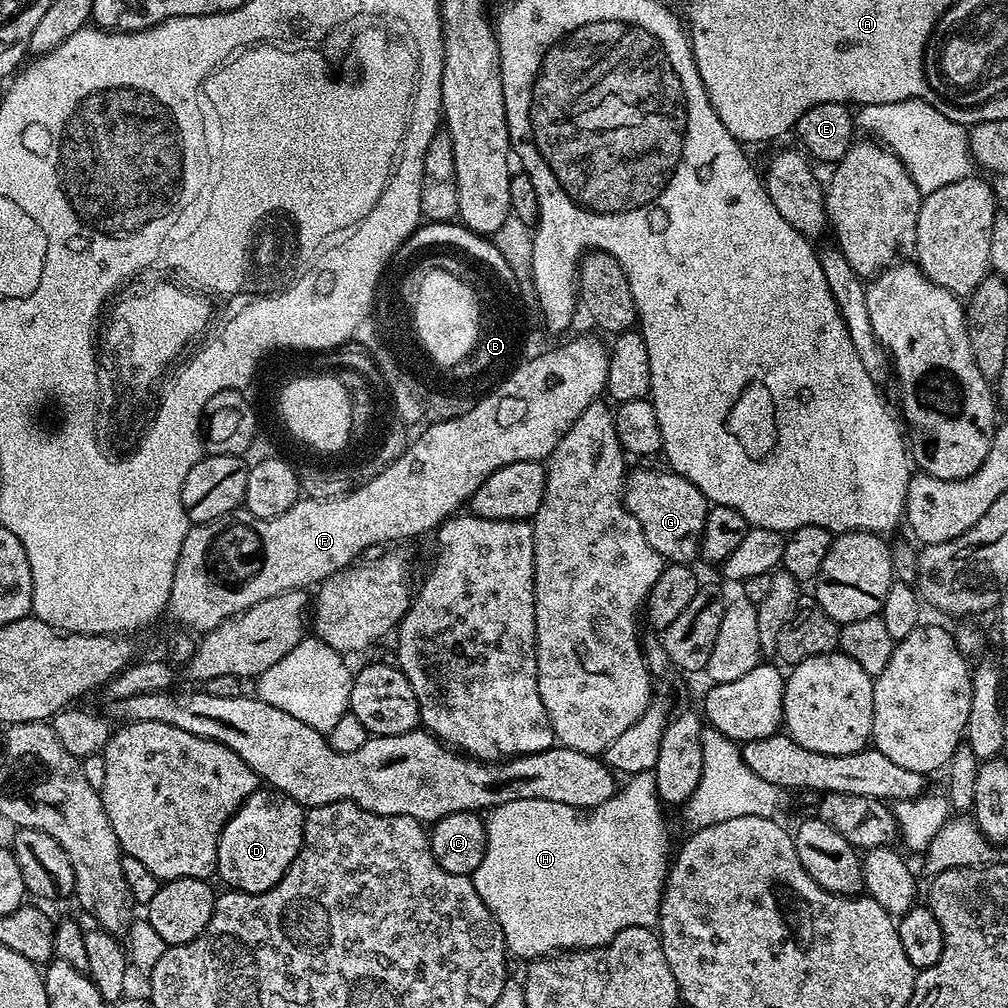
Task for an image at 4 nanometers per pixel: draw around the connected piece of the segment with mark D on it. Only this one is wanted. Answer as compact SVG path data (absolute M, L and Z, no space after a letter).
M258 790L244 800L226 826L220 832L218 854L216 855L216 872L225 880L229 889L237 892L265 892L270 890L286 874L286 870L300 853L304 841L305 809L289 796L283 796L275 790Z

